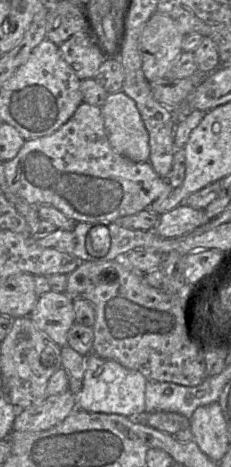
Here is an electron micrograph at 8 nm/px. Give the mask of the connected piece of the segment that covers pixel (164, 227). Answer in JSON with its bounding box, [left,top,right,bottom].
[155,204,209,238]

